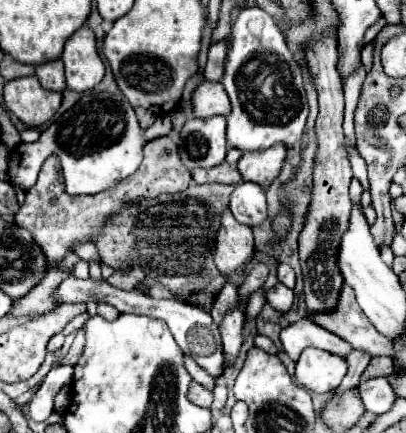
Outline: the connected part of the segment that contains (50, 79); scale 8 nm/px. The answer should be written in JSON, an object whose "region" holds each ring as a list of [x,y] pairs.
{"region":[[[62,59],[48,61],[44,65],[36,67],[36,77],[46,89],[52,91],[64,91],[66,89],[66,79],[64,79],[64,63]]]}

